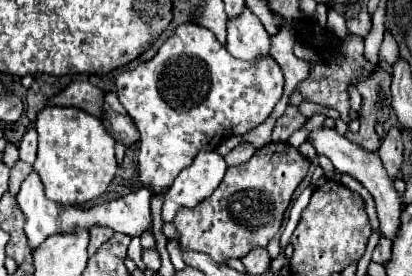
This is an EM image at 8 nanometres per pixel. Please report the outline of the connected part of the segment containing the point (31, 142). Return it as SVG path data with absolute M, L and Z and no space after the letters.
M30 128L30 130L24 134L24 138L22 138L20 146L18 146L20 158L22 158L24 162L30 162L30 165L33 165L34 158L36 158L36 146L38 146L38 142L36 142L36 130Z

